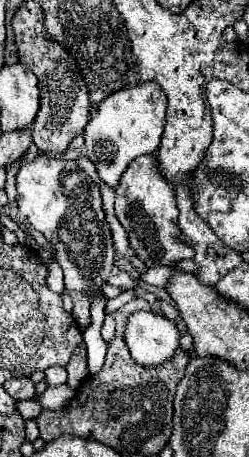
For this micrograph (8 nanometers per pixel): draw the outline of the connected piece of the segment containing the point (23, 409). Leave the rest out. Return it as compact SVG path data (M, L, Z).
M21 401L17 403L17 413L27 421L27 419L37 419L41 413L43 413L43 407L39 405L39 401Z

